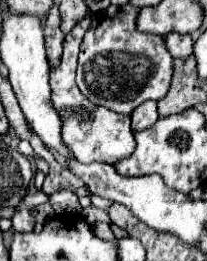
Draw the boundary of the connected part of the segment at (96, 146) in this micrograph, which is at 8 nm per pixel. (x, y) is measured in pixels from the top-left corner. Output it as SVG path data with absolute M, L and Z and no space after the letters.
M86 16L82 22L78 22L72 28L72 32L64 40L64 54L60 58L60 64L50 70L52 102L62 118L62 140L66 142L66 148L74 154L74 158L82 164L90 164L90 162L114 164L118 158L130 156L136 148L134 134L130 128L130 116L106 110L102 106L92 106L90 100L86 96L82 96L82 92L78 90L78 86L74 82L80 42L84 38L84 32L90 28L90 22L92 22L92 18Z

